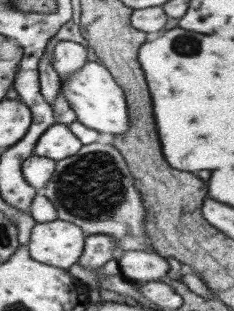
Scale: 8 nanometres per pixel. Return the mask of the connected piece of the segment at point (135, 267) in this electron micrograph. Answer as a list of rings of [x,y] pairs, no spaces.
[[[145,250],[125,251],[118,260],[120,272],[126,279],[144,282],[159,282],[168,275],[172,261],[163,258],[159,253]]]

